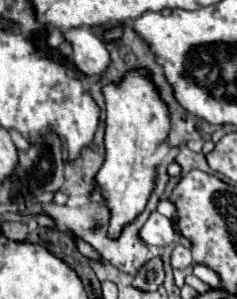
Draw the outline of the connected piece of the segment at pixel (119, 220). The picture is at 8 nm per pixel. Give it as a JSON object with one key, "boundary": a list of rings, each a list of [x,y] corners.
{"boundary":[[[132,70],[126,74],[120,86],[104,86],[106,96],[106,160],[96,174],[98,190],[104,194],[106,204],[112,212],[110,236],[118,236],[120,228],[134,220],[138,212],[144,210],[150,192],[154,190],[156,170],[148,168],[144,160],[156,152],[156,148],[166,140],[168,108],[160,100],[152,82],[144,76],[144,70]]]}

